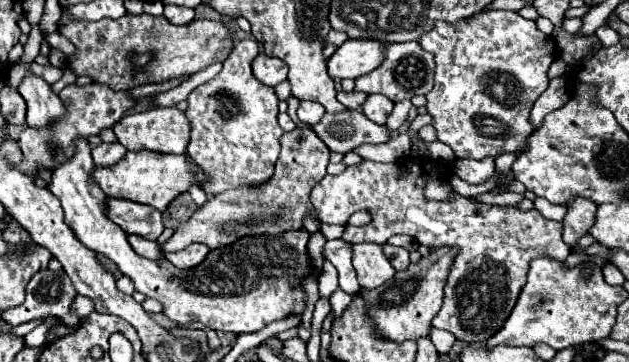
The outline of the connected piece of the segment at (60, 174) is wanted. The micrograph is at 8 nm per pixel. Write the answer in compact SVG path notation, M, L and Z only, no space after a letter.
M79 137L75 141L73 157L51 169L51 183L47 187L61 201L65 221L77 239L87 249L109 257L123 275L131 277L139 293L157 299L163 305L163 315L173 323L185 325L197 321L215 331L253 333L273 321L303 315L307 295L303 289L303 279L313 273L307 251L309 233L305 229L285 231L281 235L249 235L237 239L233 245L209 251L205 261L193 269L177 269L165 257L161 261L149 261L133 251L127 243L125 231L109 221L109 197L89 181L91 169L91 147L85 137Z

